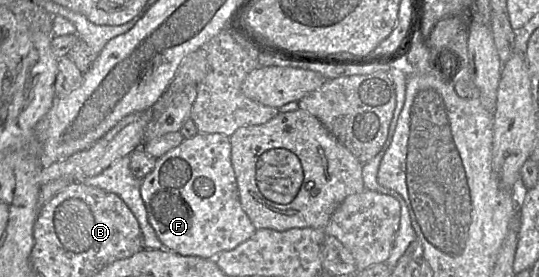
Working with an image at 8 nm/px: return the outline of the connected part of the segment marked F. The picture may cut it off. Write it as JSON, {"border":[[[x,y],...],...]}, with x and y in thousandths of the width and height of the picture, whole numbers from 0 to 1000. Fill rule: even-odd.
{"border":[[[367,480],[341,502],[328,531],[289,574],[286,610],[263,646],[260,697],[275,798],[295,866],[310,903],[338,924],[397,935],[404,917],[438,895],[475,838],[445,733],[429,585],[429,516],[416,484]]]}

